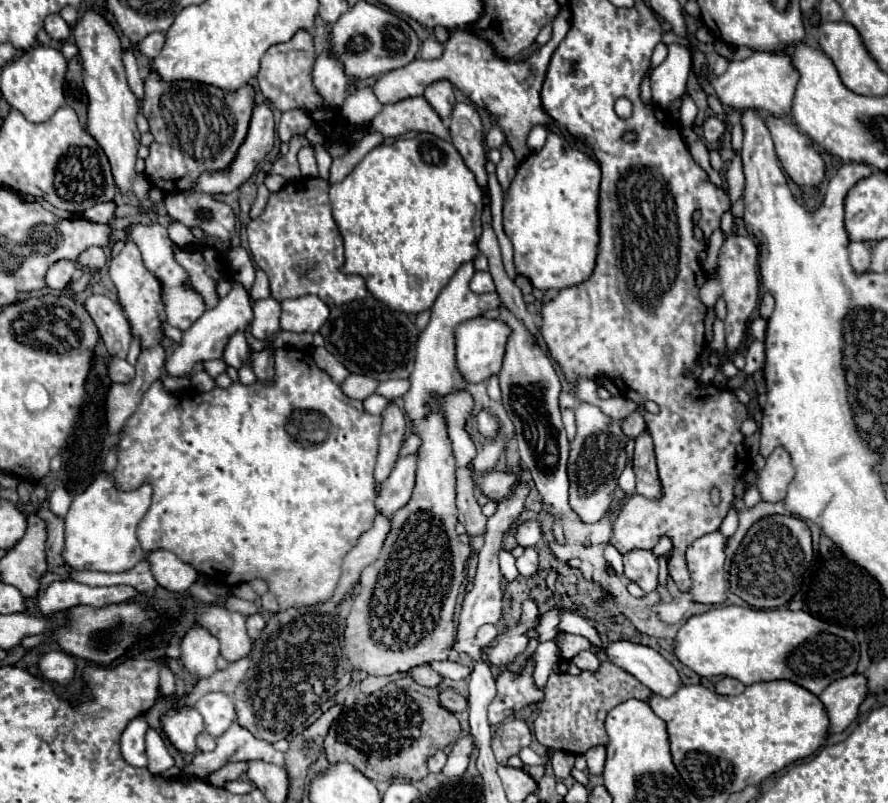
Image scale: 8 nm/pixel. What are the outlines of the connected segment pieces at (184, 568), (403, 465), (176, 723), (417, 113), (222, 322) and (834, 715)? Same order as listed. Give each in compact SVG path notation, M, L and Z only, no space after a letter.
M151 551L145 555L149 567L151 567L151 573L155 577L155 581L165 587L167 591L175 591L175 593L183 593L187 591L193 581L197 579L197 573L195 569L181 561L177 555L169 553L169 551Z
M415 455L401 457L395 463L391 475L381 483L381 489L375 499L375 507L381 515L391 519L397 509L409 503L415 485L415 467L417 467L415 461L417 461Z
M183 707L177 715L161 717L161 729L165 737L173 743L173 747L181 753L195 753L197 745L195 739L197 735L205 729L203 727L203 717L197 709L193 707Z
M411 97L393 105L385 105L383 111L367 125L367 131L379 131L383 137L399 137L409 131L425 131L437 137L449 135L443 121L425 101L425 97Z
M235 283L227 297L223 297L213 309L207 309L187 331L183 331L181 343L175 347L175 351L171 353L171 357L165 363L167 375L169 377L185 377L191 373L195 363L221 359L229 337L237 331L243 331L251 323L251 319L253 319L253 309L249 303L249 295L241 283Z
M849 675L833 681L819 695L827 717L829 717L829 733L841 733L849 727L849 723L857 717L857 709L861 701L867 697L867 679L863 675Z

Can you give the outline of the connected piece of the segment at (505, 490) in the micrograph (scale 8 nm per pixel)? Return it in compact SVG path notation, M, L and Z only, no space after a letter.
M469 465L471 471L471 479L475 483L475 487L479 487L479 491L483 495L487 495L493 501L501 501L505 499L513 485L519 481L519 469L515 469L513 473L505 473L505 471L491 471L491 473L477 473L473 469L473 465Z

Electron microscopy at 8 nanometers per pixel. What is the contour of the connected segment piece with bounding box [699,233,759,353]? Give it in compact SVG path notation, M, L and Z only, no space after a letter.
M729 235L719 251L717 259L717 275L710 278L707 283L699 289L699 297L705 303L707 309L713 309L717 299L725 299L727 303L727 317L725 317L725 333L727 333L727 353L733 353L745 335L747 329L747 319L757 307L759 301L759 249L753 237L749 235Z

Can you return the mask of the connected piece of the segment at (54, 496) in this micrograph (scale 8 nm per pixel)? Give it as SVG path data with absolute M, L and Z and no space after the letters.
M57 487L49 497L49 509L57 517L65 517L65 513L69 511L69 505L71 505L71 495L67 493L65 487Z

